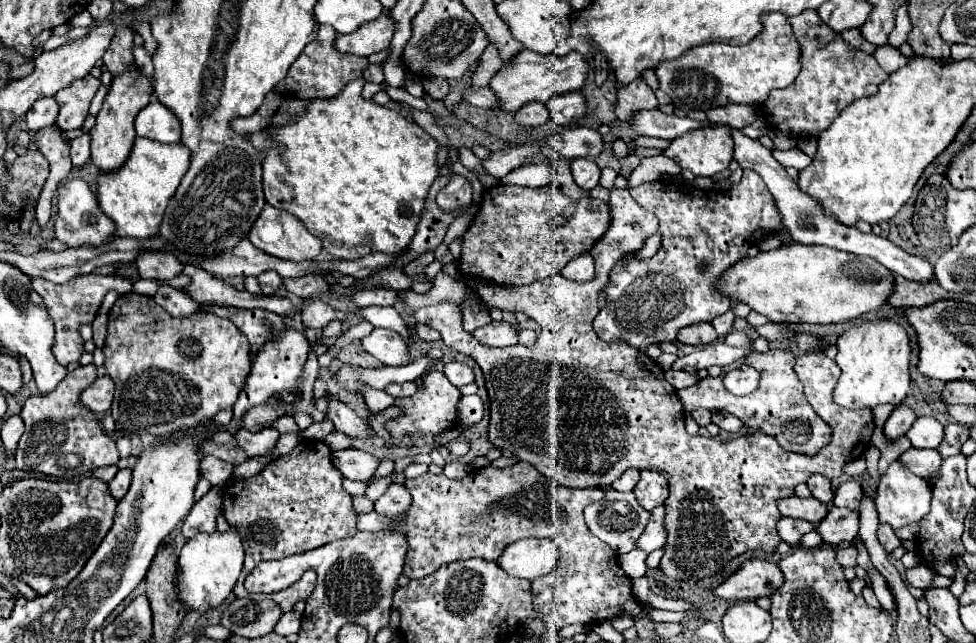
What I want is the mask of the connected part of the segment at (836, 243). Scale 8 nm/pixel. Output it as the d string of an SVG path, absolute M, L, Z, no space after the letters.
M730 129L730 135L732 135L732 141L734 141L734 159L738 161L738 165L742 169L754 169L764 179L764 183L768 185L770 193L774 195L774 199L778 203L778 209L782 213L784 225L788 227L788 233L796 243L826 245L826 247L834 247L838 251L846 251L846 253L854 253L854 255L868 255L868 257L876 259L878 263L882 263L884 267L888 267L892 273L896 273L900 277L906 277L910 281L918 281L920 285L926 285L926 281L934 279L934 267L928 259L918 257L918 255L910 255L910 253L906 253L904 249L900 249L898 245L894 245L892 241L888 241L884 237L878 237L874 233L864 235L856 227L846 227L846 225L838 223L834 217L826 215L820 209L816 199L812 199L810 195L806 195L798 189L796 181L786 175L784 167L778 165L778 161L772 157L770 149L766 149L760 141L754 141L754 139L746 137L738 129Z

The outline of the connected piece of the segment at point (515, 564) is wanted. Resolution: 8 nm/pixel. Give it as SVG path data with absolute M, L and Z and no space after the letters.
M520 539L512 543L500 557L498 565L512 577L536 579L548 575L558 565L560 553L550 539Z

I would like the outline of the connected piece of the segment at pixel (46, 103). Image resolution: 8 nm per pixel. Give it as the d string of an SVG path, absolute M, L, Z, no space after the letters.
M54 97L38 99L26 113L26 125L30 131L40 131L48 125L54 125L58 117L58 103Z

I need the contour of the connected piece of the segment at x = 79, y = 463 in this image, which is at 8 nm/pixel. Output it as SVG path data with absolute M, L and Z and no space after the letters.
M90 363L68 373L52 393L28 397L20 411L26 429L16 449L18 469L40 471L44 475L54 475L60 481L80 481L92 469L116 465L120 461L116 441L102 431L98 417L80 401L82 391L88 389L96 379L96 365Z

